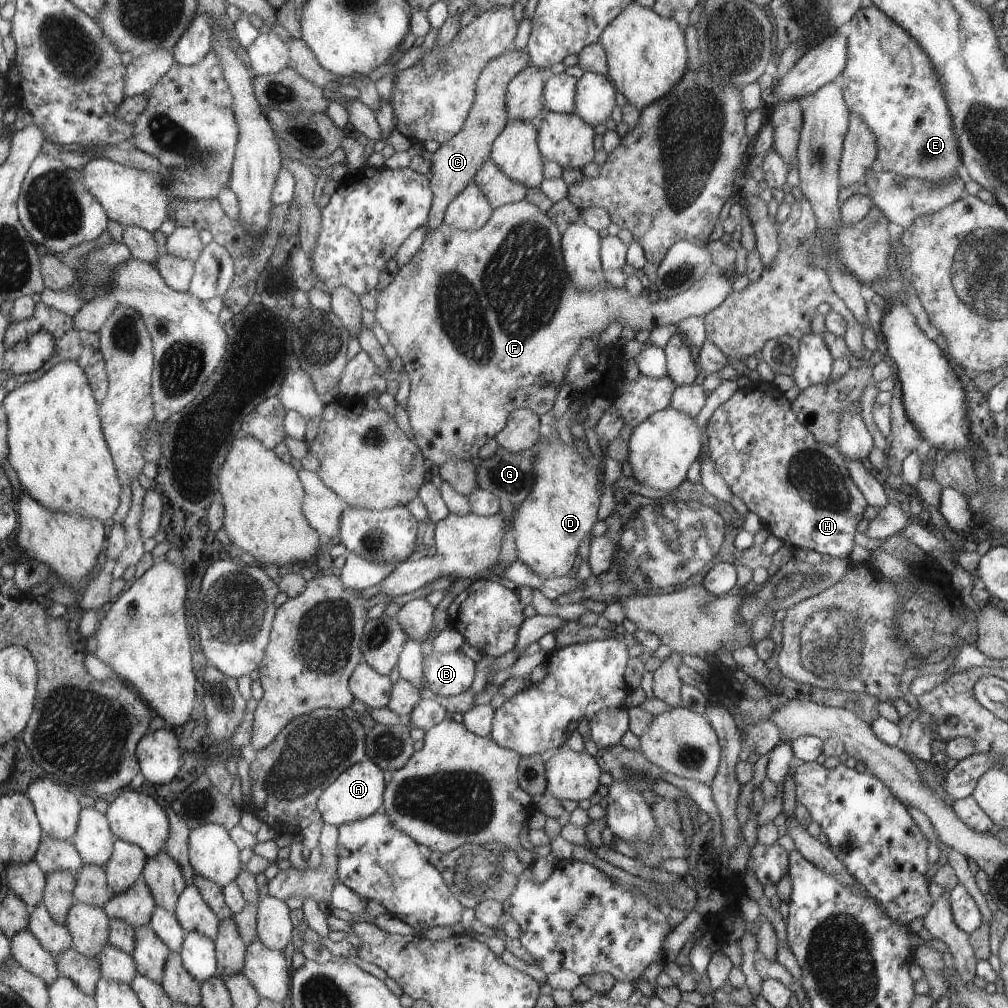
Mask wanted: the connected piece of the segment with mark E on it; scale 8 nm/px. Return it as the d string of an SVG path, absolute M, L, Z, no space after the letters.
M876 5L864 8L861 7L854 18L850 20L846 27L847 41L848 41L848 56L844 72L840 76L836 77L834 82L842 87L844 95L844 102L846 102L849 111L860 118L864 118L865 122L873 128L877 134L878 152L877 152L877 167L884 171L894 172L904 176L904 178L920 178L920 180L926 180L930 184L944 184L946 180L952 180L960 174L960 166L962 166L962 160L960 160L960 152L958 152L958 138L954 134L953 127L953 115L950 114L949 101L945 95L945 89L942 86L941 78L938 78L937 70L934 70L933 59L926 54L925 50L922 50L922 45L905 29L905 27L899 27L897 22L889 17L884 11L882 11Z

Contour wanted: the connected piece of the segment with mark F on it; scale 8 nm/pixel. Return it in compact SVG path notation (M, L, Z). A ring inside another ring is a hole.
M526 199L514 204L500 206L493 210L493 216L490 217L488 224L480 230L460 230L460 228L447 227L442 223L438 226L438 230L434 230L432 234L427 234L423 243L412 256L412 260L408 264L396 268L394 271L394 281L380 290L376 294L376 308L374 310L375 318L382 329L385 330L389 338L389 343L394 346L397 354L403 362L403 368L410 379L410 394L407 405L404 407L408 413L411 432L413 433L414 442L422 451L426 463L429 468L437 469L446 462L464 461L468 462L472 456L478 454L478 450L490 440L500 435L502 430L506 428L513 410L523 408L533 410L536 414L546 414L550 408L554 406L556 394L565 381L570 361L573 360L574 354L577 354L578 348L588 340L594 338L598 334L602 334L614 322L618 322L620 326L628 326L628 328L638 328L638 330L652 330L658 326L667 324L680 324L682 320L690 317L702 317L706 313L720 306L732 290L733 277L723 271L721 274L717 268L710 269L710 272L702 278L693 282L692 286L683 292L676 293L672 298L660 300L655 297L654 302L649 300L644 294L640 296L632 296L626 287L616 288L612 284L604 281L602 286L598 286L592 292L587 290L578 290L572 284L569 270L566 270L564 248L560 248L560 232L557 223L553 221L543 210L538 210L534 203L526 202Z

